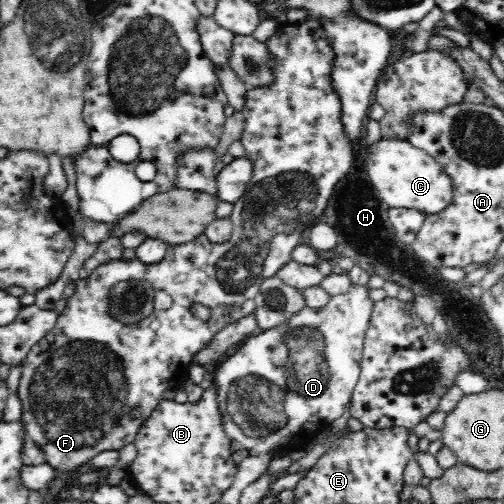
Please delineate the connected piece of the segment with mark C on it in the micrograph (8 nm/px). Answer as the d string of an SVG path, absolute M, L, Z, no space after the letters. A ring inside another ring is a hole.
M382 136L379 142L366 146L365 167L370 182L389 208L416 208L437 214L447 208L452 200L452 179L432 156L416 148L409 140Z

